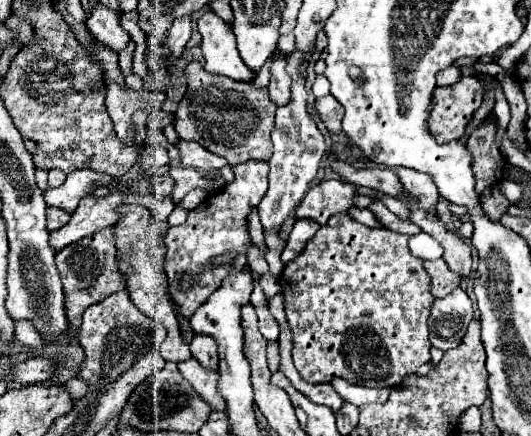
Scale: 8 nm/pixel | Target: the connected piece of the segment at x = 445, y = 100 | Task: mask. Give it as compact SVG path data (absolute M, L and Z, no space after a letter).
M461 77L461 81L451 87L437 87L433 91L433 103L435 107L429 117L429 129L435 135L437 143L449 143L451 139L459 139L465 135L467 123L483 103L483 85L475 77Z

